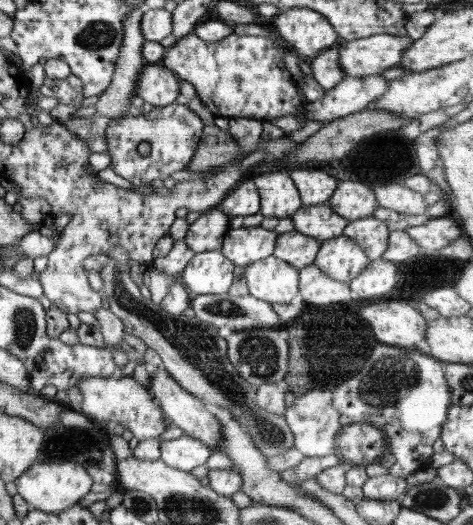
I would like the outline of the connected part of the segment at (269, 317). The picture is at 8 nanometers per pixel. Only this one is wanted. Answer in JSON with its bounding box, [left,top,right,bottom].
[190,293,281,331]

